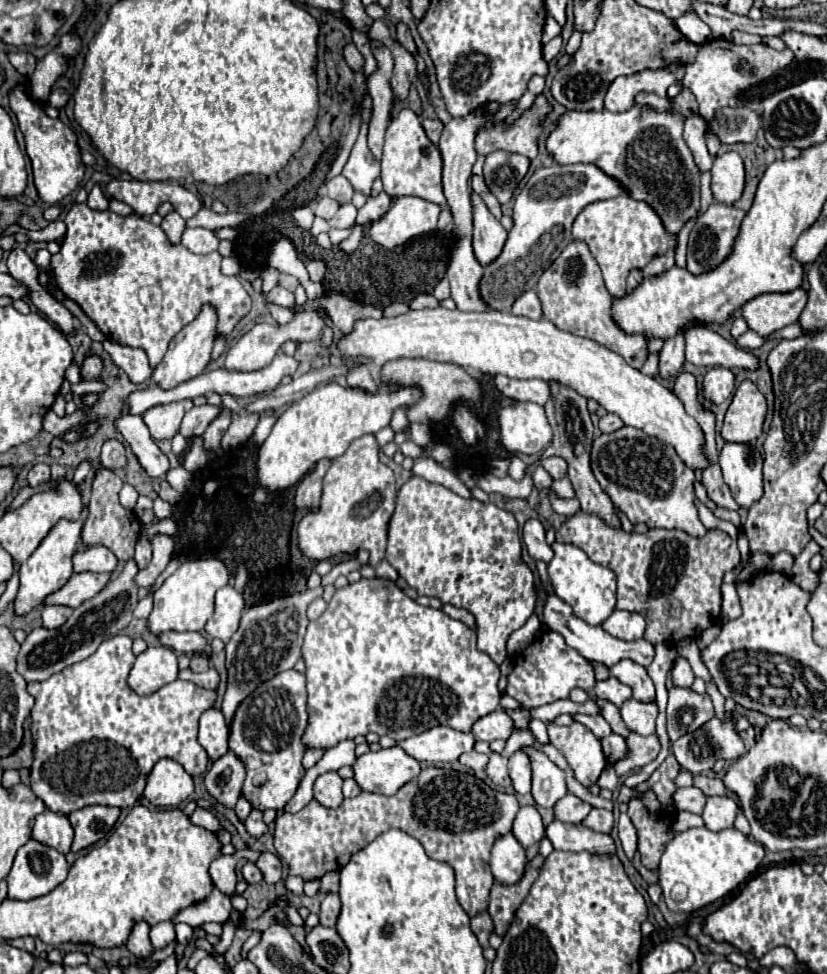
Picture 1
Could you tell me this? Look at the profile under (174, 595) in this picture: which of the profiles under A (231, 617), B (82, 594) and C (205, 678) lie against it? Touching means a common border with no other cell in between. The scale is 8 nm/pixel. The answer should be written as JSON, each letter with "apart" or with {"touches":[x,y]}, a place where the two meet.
{"A":{"touches":[213,606]},"B":"apart","C":"apart"}

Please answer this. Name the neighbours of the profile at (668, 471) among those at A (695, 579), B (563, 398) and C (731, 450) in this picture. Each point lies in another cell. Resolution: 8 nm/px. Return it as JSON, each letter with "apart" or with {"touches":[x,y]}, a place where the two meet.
{"A":{"touches":[682,531]},"B":{"touches":[596,478]},"C":"apart"}

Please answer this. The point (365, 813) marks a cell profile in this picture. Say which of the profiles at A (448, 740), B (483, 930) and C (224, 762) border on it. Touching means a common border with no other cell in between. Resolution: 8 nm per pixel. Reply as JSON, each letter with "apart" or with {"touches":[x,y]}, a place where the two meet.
{"A":{"touches":[435,763]},"B":{"touches":[478,913]},"C":"apart"}

